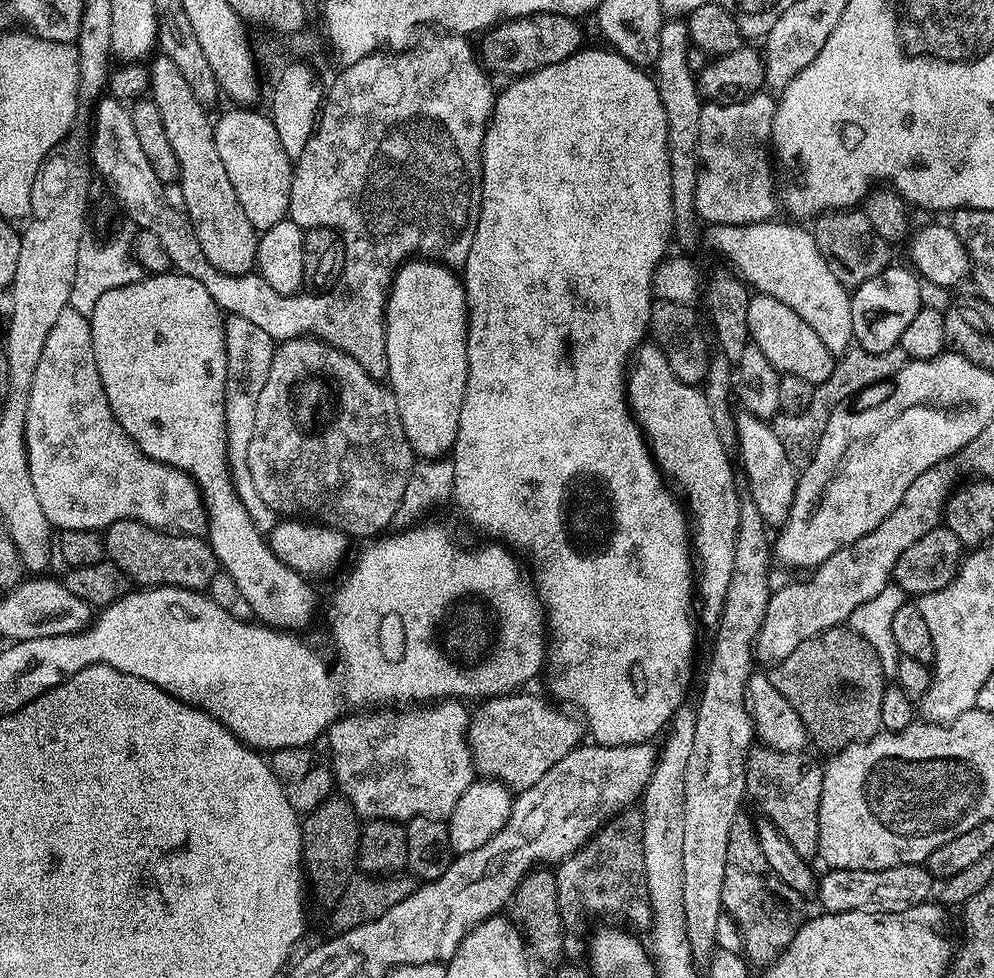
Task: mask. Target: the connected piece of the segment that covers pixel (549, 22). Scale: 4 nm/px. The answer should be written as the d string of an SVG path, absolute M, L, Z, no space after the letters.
M548 13L501 21L479 37L478 59L486 73L507 71L510 76L521 76L548 65L556 65L562 59L562 44L574 42L578 38L575 24L577 23L573 19Z

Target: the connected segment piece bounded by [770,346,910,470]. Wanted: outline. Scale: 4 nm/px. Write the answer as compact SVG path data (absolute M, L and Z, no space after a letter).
M853 346L843 353L837 359L830 378L826 378L826 382L816 385L814 398L810 402L810 406L806 406L806 410L802 410L799 414L779 414L771 419L770 425L774 434L778 436L778 440L782 442L787 463L792 468L796 467L796 470L807 468L816 452L818 442L826 430L826 422L830 418L832 410L841 407L848 402L851 396L858 395L863 388L868 388L871 384L878 383L879 380L891 381L897 372L904 369L904 365L908 363L909 359L899 346L885 352L871 352L865 348Z

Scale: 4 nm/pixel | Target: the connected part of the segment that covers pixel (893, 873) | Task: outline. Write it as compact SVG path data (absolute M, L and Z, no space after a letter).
M903 864L877 872L834 868L825 873L818 880L818 897L824 912L901 912L925 903L928 891L934 888L932 873L919 864Z

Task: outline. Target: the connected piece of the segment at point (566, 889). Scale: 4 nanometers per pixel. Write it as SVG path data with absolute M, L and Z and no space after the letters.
M625 810L616 813L576 852L559 861L555 869L556 897L560 922L565 929L576 928L584 920L584 908L592 912L601 912L604 916L621 916L633 924L633 929L652 927L652 910L648 907L648 891L644 885L644 817L639 811Z

